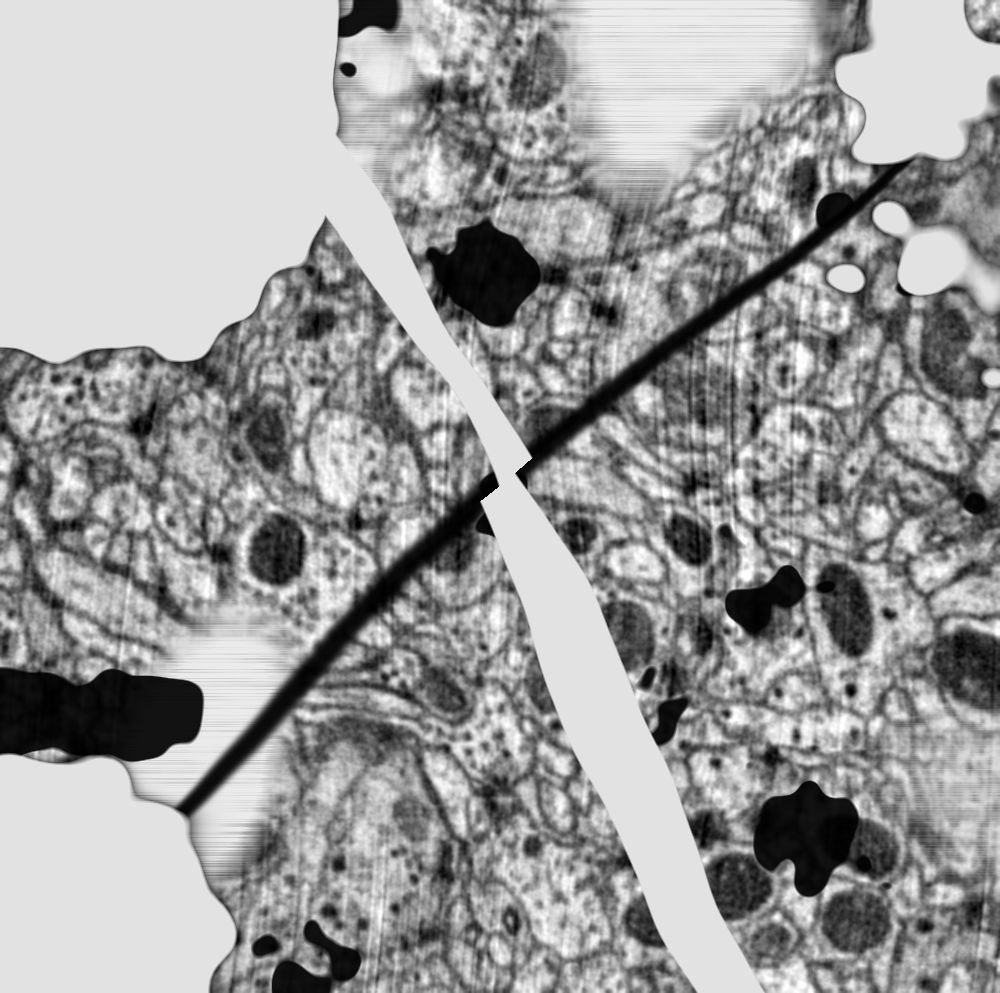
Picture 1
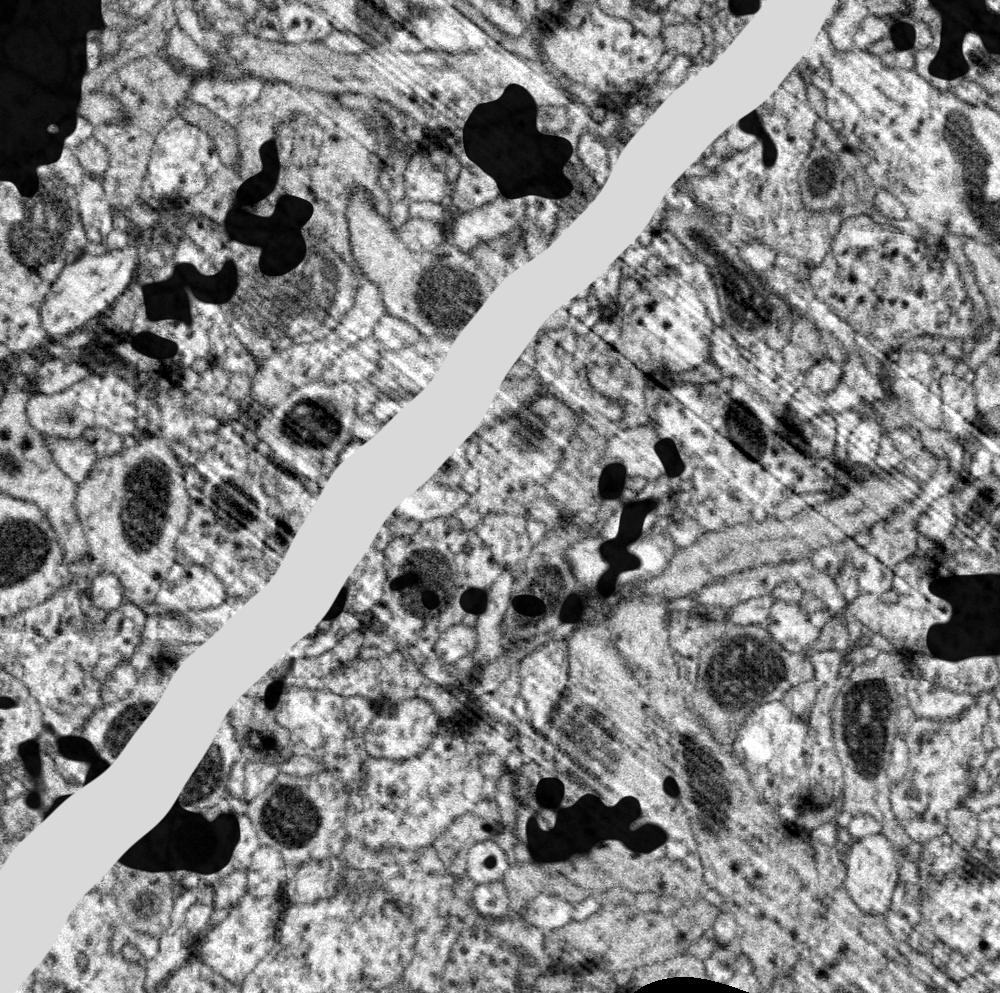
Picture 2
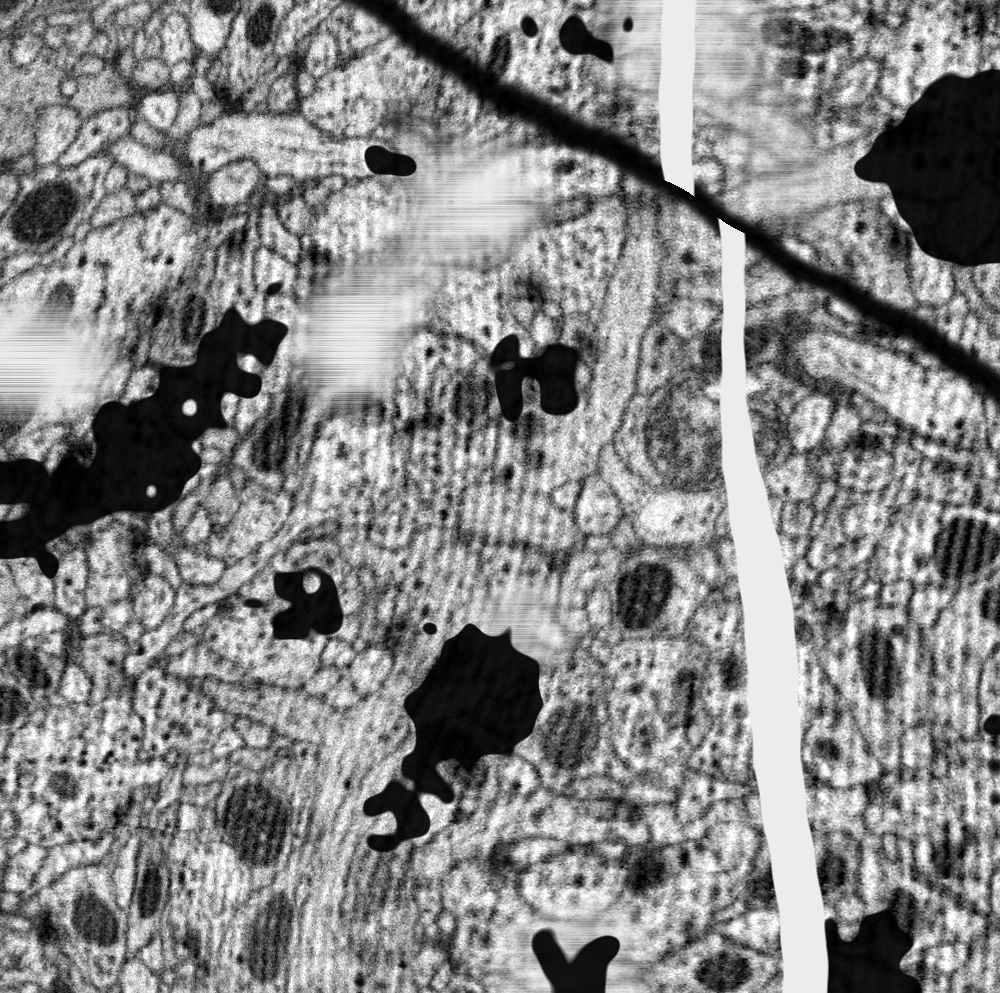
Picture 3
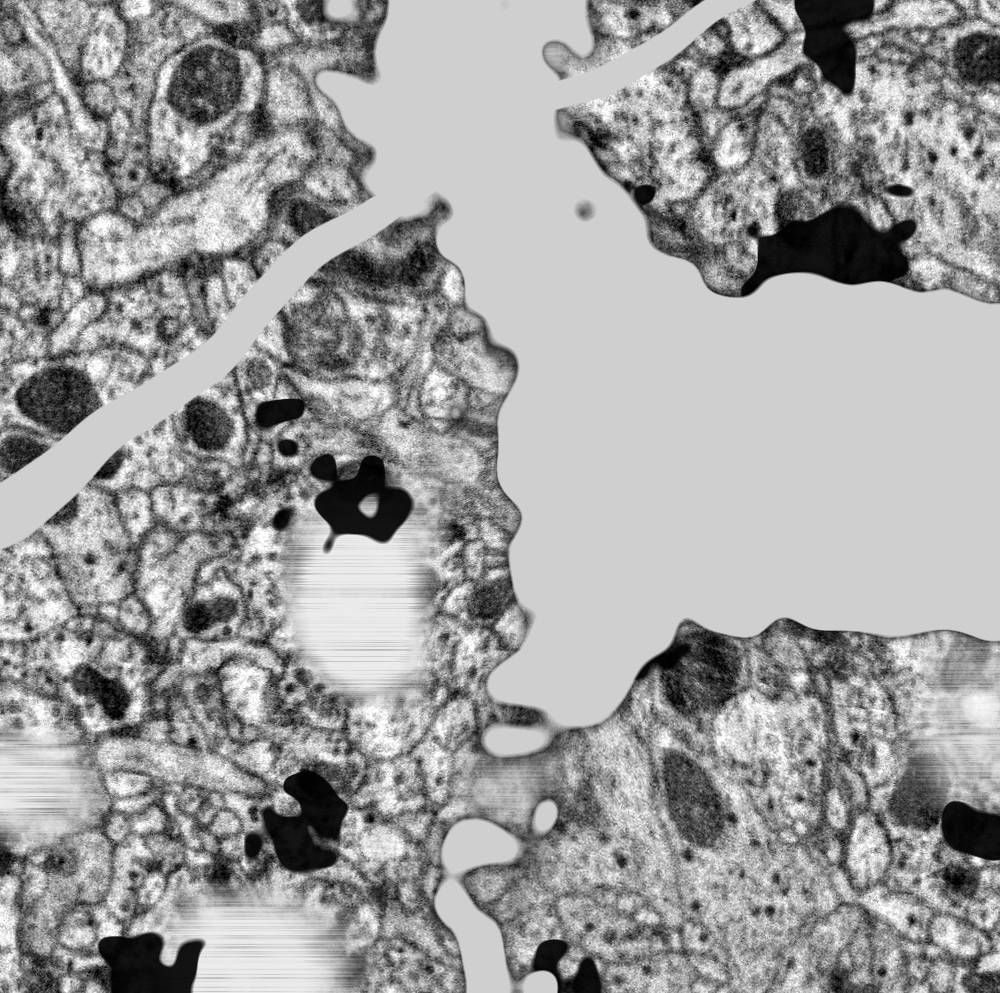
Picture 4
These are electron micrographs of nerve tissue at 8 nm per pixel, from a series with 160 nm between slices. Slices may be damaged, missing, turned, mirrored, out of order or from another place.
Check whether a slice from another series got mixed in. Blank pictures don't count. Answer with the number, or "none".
none

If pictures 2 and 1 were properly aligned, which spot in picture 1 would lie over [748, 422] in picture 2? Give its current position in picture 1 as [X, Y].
[261, 552]

